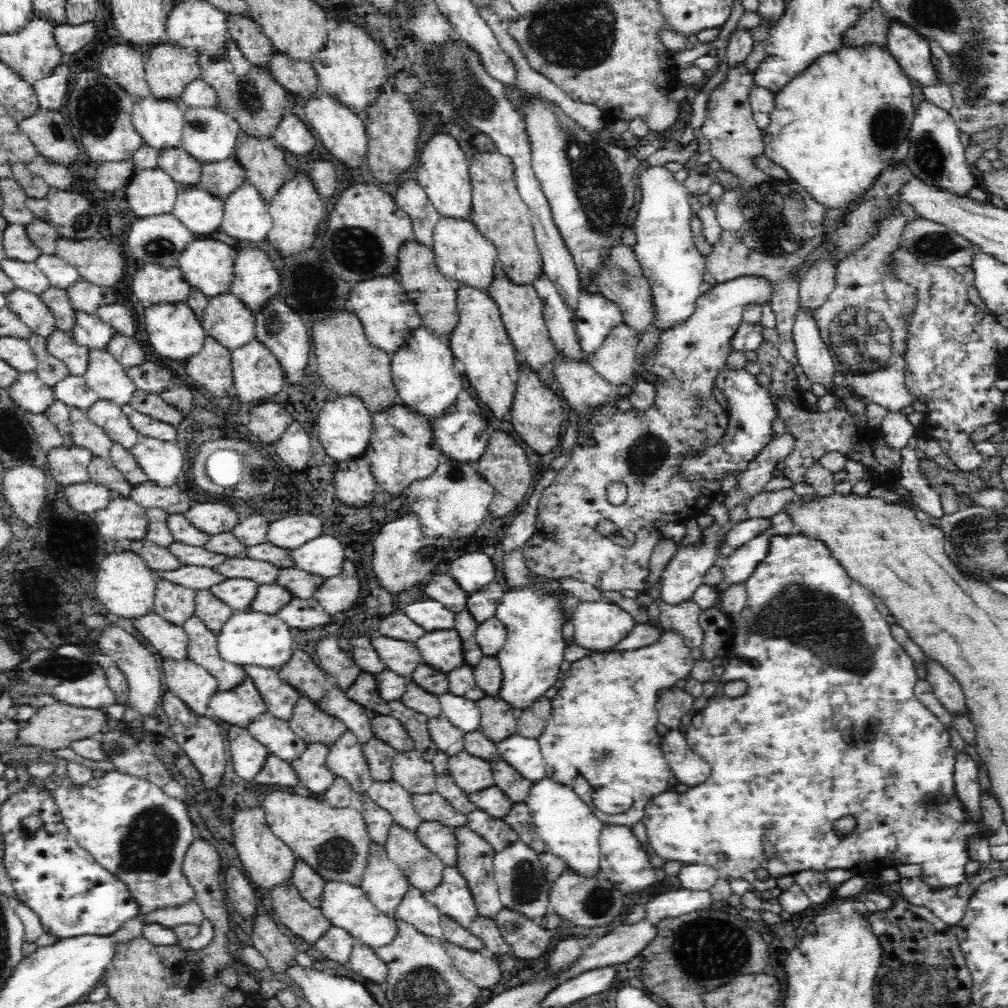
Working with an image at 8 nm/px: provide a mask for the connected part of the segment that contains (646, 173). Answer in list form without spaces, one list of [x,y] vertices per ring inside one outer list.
[[[660,166],[646,167],[639,176],[642,193],[636,226],[637,237],[633,246],[635,256],[642,265],[643,276],[650,285],[653,319],[651,328],[666,332],[682,324],[694,312],[696,302],[703,296],[700,284],[704,282],[705,256],[700,254],[690,229],[692,212],[688,202],[688,189],[674,177],[670,169]]]

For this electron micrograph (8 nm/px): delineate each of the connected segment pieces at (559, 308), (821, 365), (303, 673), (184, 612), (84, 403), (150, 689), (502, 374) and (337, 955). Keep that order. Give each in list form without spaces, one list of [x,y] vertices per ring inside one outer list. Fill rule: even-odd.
[[[543,273],[534,280],[538,297],[543,303],[543,317],[547,324],[550,338],[560,353],[569,358],[587,360],[587,354],[582,350],[577,337],[573,315],[563,304],[562,296],[556,285]]]
[[[798,306],[794,320],[794,340],[798,364],[812,383],[824,384],[828,393],[834,390],[834,361],[832,351],[821,339],[816,317]]]
[[[297,649],[279,670],[282,681],[290,683],[301,695],[306,695],[314,703],[326,694],[335,680],[319,666],[314,664],[308,653]]]
[[[160,579],[155,584],[153,611],[176,626],[183,626],[187,618],[195,615],[195,595],[194,590]]]
[[[68,373],[66,378],[53,386],[55,397],[65,405],[86,412],[99,396],[92,390],[83,376]]]
[[[106,626],[100,634],[100,642],[98,642],[100,650],[106,656],[112,656],[116,660],[116,669],[124,675],[129,690],[129,704],[140,714],[152,714],[154,708],[161,704],[162,684],[160,684],[160,672],[158,672],[158,662],[156,658],[142,646],[142,642],[138,642],[134,636],[130,636],[128,632],[124,632],[120,626]]]
[[[464,282],[458,286],[456,304],[458,319],[450,334],[449,346],[459,365],[464,366],[462,371],[478,398],[498,420],[508,419],[515,387],[518,386],[518,359],[517,350],[512,346],[503,325],[500,309],[488,293]]]
[[[330,926],[326,932],[316,942],[314,946],[318,952],[322,952],[322,956],[330,961],[338,962],[348,966],[350,960],[350,952],[358,941],[343,928]]]

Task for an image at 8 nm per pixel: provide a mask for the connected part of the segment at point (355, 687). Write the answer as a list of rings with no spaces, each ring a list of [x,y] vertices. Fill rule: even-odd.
[[[362,671],[354,684],[345,690],[346,696],[354,702],[361,704],[367,710],[372,710],[378,714],[391,714],[389,702],[386,702],[378,692],[378,685],[374,675],[368,671]]]

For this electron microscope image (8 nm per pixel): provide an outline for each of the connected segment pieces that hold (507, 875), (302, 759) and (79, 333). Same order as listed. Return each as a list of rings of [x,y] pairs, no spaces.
[[[520,840],[512,842],[496,852],[493,865],[494,878],[503,908],[509,907],[510,910],[520,911],[521,914],[528,915],[534,920],[548,913],[552,883],[545,877],[539,854],[535,850]]]
[[[322,742],[308,743],[306,750],[290,764],[298,775],[299,789],[319,797],[326,790],[335,776],[327,766],[327,752],[330,750]]]
[[[76,311],[74,327],[71,330],[73,341],[90,349],[106,349],[110,339],[115,335],[114,327],[104,323],[96,313],[88,314]]]

